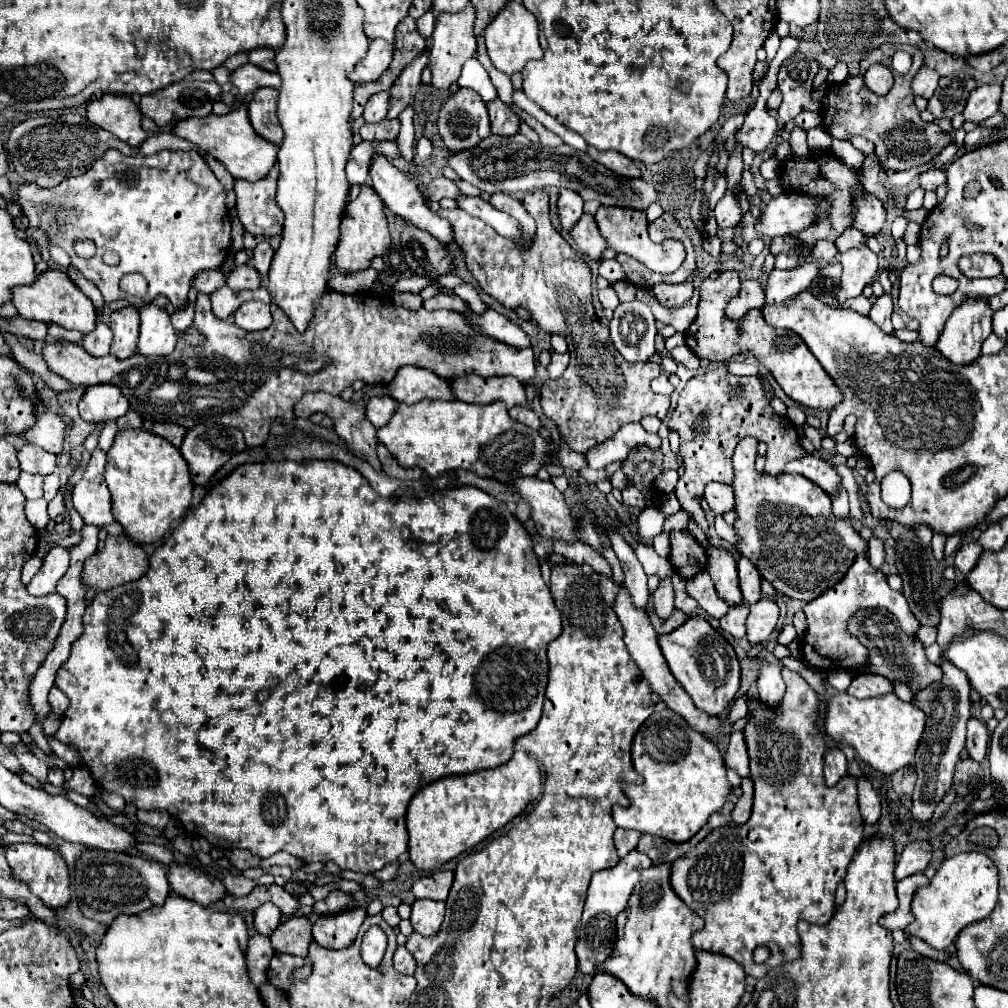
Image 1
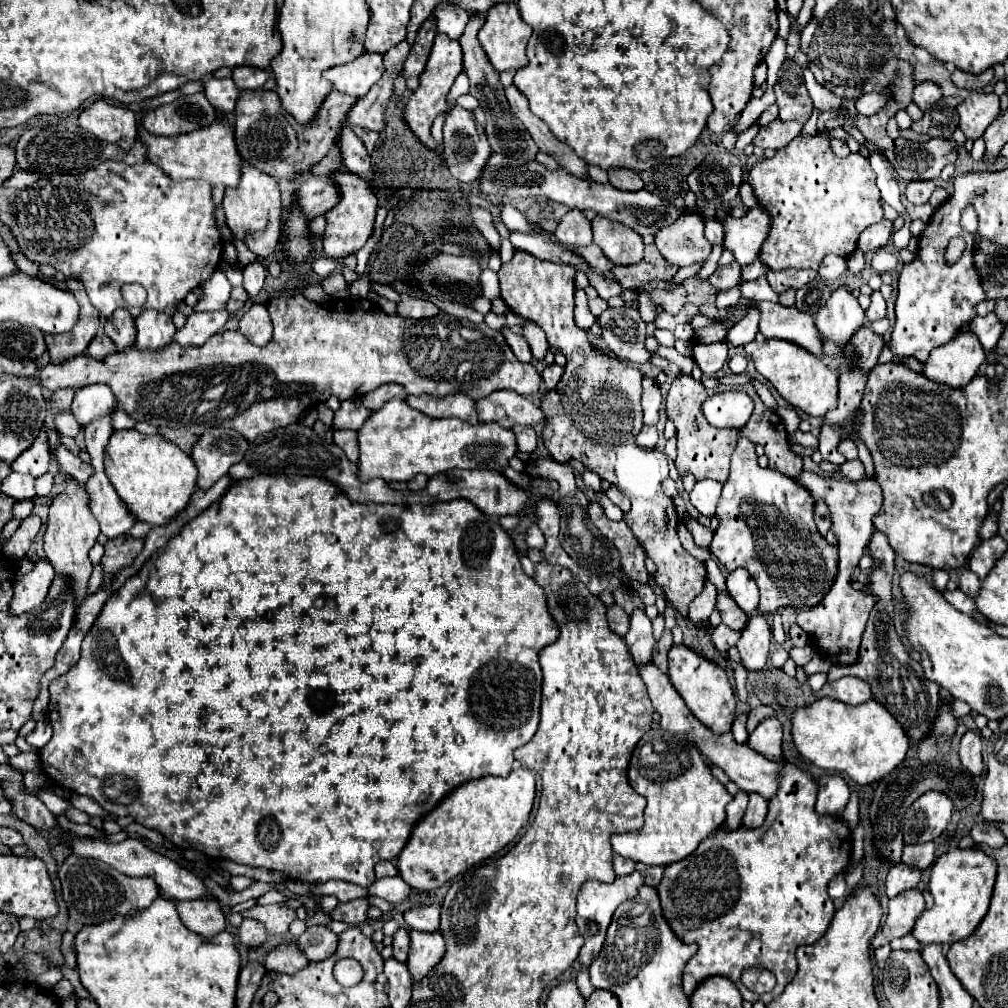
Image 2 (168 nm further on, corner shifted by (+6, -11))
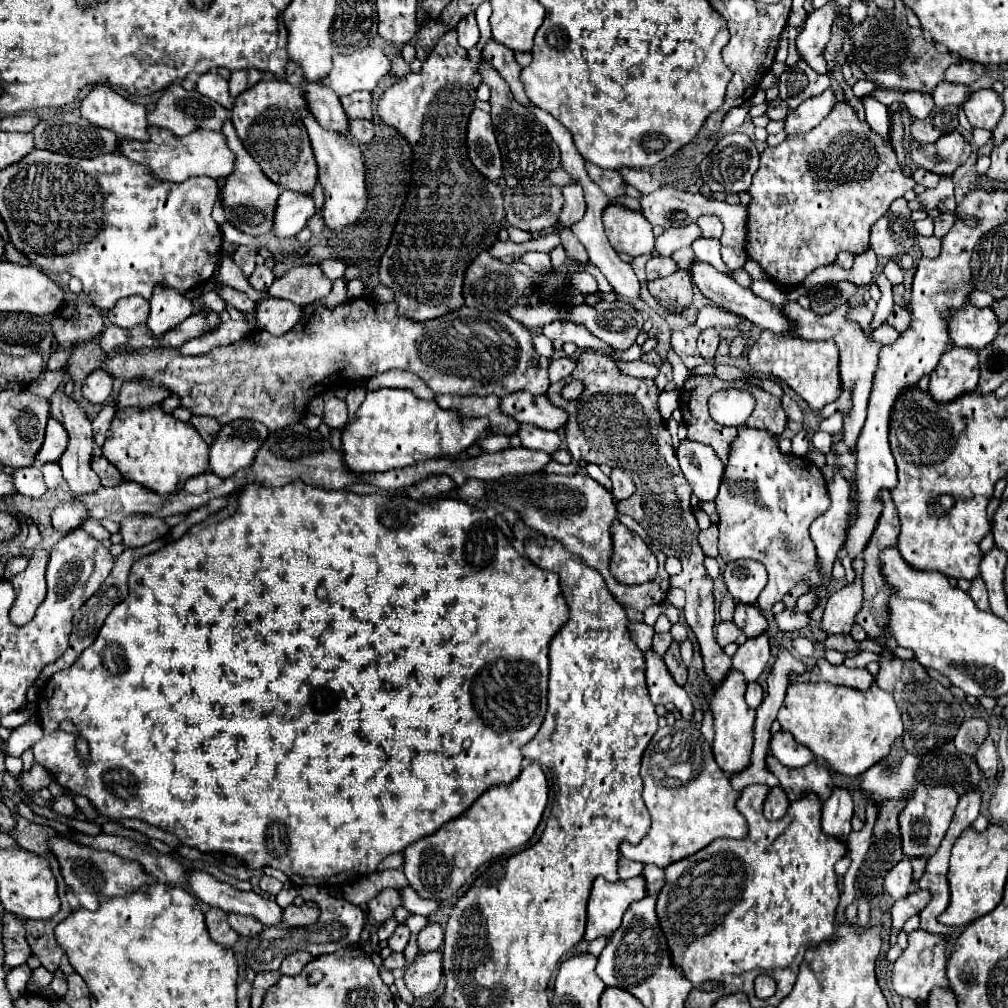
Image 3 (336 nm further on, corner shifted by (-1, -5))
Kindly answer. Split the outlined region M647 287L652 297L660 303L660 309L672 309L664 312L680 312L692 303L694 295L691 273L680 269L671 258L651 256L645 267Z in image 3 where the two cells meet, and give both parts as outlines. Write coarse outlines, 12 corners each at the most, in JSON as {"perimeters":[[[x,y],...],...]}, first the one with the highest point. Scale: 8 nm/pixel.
{"perimeters":[[[651,256],[645,267],[647,281],[673,275],[673,259]],[[685,269],[647,281],[664,312],[692,303],[695,283]]]}

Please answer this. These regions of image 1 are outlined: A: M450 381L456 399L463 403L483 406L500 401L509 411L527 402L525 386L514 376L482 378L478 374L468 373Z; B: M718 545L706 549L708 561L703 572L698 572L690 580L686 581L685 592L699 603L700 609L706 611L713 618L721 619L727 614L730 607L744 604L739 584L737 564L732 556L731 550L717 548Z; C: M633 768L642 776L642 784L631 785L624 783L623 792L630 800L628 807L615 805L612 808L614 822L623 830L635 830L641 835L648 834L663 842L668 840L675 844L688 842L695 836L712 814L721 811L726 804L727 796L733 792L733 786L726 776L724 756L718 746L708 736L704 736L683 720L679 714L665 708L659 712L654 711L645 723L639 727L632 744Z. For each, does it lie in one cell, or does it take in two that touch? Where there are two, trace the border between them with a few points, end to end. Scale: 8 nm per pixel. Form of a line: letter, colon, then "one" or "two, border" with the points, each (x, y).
A: one
B: two, border (705, 570), (712, 579), (715, 591), (729, 607)
C: one

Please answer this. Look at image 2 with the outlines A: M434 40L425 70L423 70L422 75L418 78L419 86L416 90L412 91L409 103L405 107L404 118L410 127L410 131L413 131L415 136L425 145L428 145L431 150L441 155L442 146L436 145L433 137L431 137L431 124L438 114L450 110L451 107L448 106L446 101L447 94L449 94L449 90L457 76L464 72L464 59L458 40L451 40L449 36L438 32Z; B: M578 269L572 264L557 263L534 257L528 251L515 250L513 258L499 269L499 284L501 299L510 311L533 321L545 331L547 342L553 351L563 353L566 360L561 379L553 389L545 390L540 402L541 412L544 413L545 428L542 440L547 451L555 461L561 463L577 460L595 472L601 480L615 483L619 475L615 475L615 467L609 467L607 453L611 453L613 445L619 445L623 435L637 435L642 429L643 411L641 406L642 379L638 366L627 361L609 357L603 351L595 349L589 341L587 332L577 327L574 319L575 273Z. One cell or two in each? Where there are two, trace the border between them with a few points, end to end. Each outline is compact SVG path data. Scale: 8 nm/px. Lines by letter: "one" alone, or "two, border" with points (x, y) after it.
A: one
B: one

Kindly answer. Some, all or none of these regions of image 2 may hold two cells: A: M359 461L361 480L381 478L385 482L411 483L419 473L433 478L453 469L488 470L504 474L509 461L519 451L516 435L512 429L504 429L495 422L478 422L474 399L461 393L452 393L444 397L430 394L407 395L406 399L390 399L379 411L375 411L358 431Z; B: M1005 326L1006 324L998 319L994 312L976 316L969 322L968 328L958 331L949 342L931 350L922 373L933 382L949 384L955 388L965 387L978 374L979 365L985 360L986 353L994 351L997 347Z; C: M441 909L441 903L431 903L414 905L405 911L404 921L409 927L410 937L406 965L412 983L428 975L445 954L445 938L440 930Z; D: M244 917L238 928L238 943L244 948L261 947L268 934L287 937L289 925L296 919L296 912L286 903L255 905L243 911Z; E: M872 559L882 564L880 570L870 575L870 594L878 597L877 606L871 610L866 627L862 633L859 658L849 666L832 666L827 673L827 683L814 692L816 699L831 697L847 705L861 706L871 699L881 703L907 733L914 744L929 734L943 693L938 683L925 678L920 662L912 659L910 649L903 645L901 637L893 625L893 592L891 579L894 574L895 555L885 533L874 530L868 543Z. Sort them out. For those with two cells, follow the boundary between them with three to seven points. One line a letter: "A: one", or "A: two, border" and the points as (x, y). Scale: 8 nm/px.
A: two, border (404, 400), (409, 406), (430, 417), (456, 417), (471, 423), (477, 422)
B: two, border (968, 329), (976, 336), (986, 352)
C: two, border (409, 928), (424, 930), (439, 930)
D: two, border (244, 918), (248, 917), (259, 920), (268, 933)
E: two, border (828, 682), (849, 675), (861, 678), (869, 685), (875, 699)

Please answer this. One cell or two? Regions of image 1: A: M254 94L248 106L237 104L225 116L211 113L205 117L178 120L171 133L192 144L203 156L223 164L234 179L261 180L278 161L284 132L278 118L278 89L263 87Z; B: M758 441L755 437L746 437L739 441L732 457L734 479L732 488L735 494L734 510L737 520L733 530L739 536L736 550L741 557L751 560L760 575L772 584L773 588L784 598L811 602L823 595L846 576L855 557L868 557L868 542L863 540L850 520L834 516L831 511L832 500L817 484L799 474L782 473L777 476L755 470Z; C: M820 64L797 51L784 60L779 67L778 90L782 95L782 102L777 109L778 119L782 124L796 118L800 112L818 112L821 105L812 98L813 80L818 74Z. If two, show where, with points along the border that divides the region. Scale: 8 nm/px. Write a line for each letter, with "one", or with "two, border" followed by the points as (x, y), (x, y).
A: two, border (247, 106), (247, 119), (250, 122), (250, 126), (264, 139), (278, 147)
B: one
C: one

